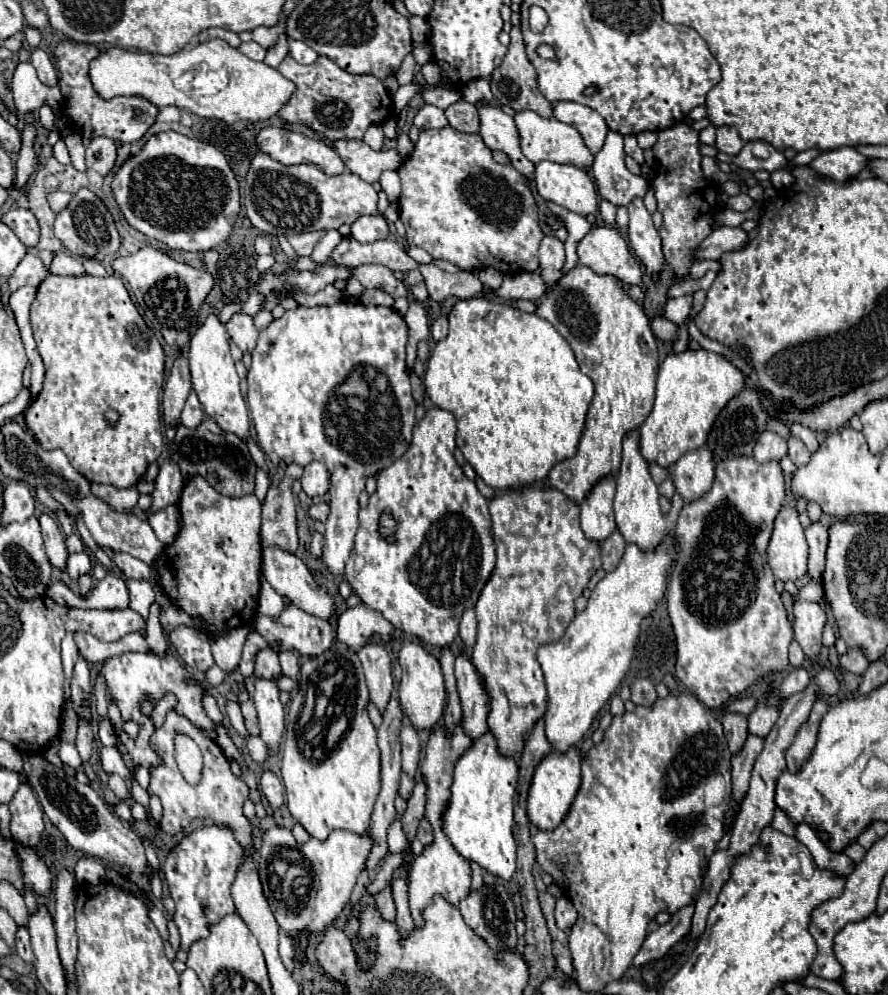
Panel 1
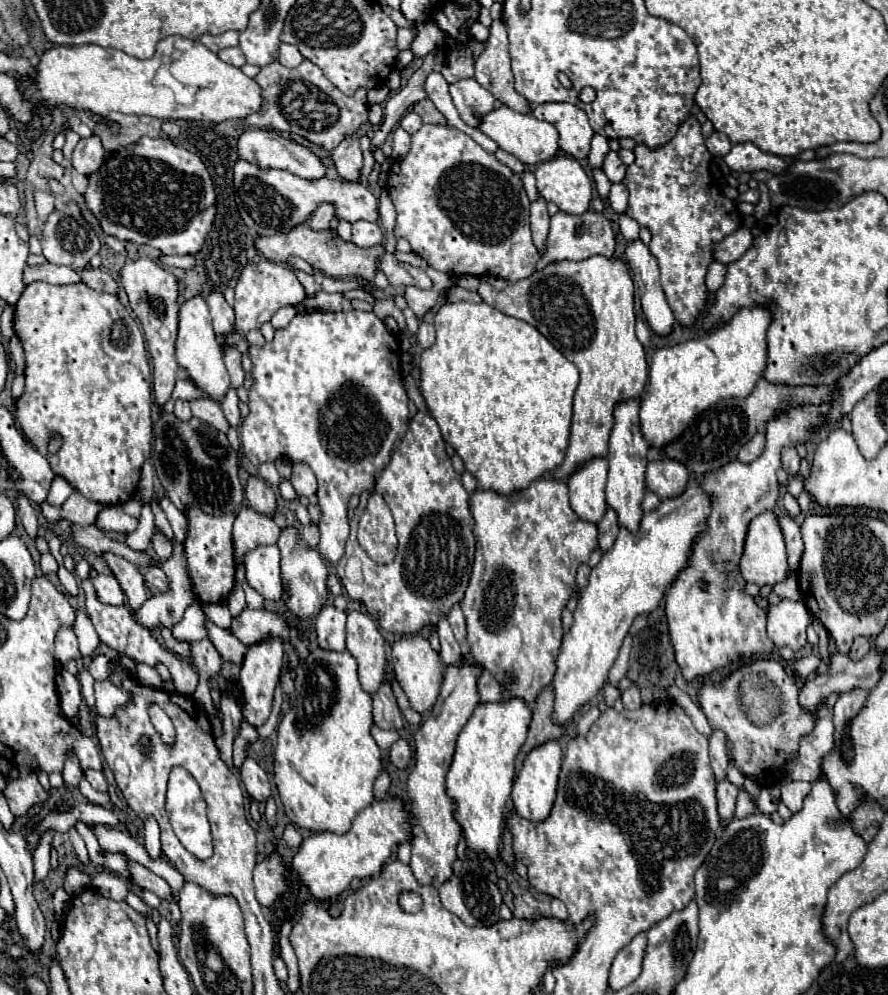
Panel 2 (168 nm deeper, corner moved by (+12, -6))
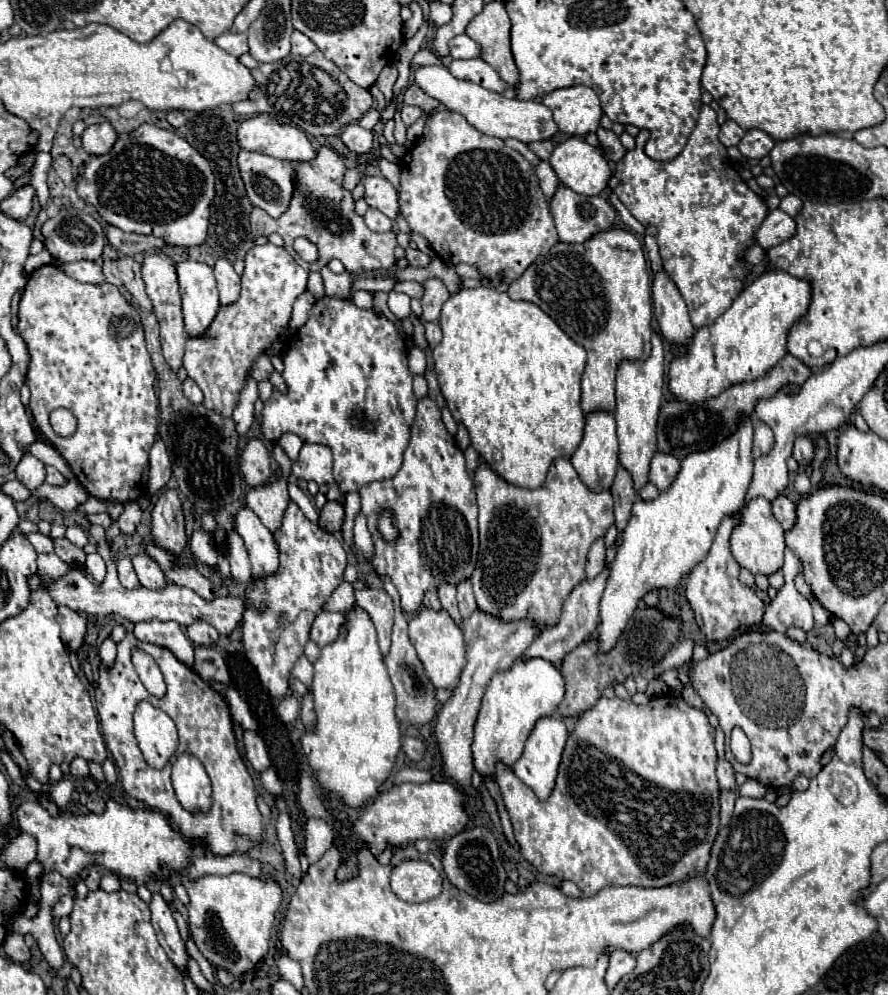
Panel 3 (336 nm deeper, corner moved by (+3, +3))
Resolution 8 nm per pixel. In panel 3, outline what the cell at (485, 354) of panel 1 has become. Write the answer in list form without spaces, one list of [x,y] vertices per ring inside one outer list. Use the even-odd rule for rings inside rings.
[[[483,286],[451,294],[441,308],[439,324],[443,340],[433,348],[435,372],[453,418],[465,424],[473,448],[499,476],[523,488],[543,486],[551,462],[559,456],[569,458],[583,438],[581,374],[587,364],[585,348],[571,340],[537,304],[511,300],[507,292]],[[495,450],[503,454],[501,462],[493,460]]]

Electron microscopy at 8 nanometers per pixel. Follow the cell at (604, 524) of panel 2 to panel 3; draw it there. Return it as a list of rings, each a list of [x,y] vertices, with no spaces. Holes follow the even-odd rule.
[[[623,466],[617,468],[617,476],[611,486],[611,494],[615,498],[615,526],[621,532],[627,526],[627,520],[631,518],[631,506],[637,500],[637,490],[633,486],[633,478]]]

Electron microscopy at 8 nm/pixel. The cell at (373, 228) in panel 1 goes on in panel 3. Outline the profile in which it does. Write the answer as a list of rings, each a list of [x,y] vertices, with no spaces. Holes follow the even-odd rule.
[[[369,208],[363,218],[365,218],[365,224],[367,224],[373,232],[389,232],[391,226],[393,226],[391,218],[387,218],[387,216],[385,216],[381,210],[377,210],[377,208]]]

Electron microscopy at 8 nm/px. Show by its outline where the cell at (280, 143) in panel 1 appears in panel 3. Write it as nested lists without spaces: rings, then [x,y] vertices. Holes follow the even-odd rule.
[[[267,114],[243,120],[237,130],[237,142],[243,150],[261,152],[289,162],[305,162],[315,158],[315,148],[301,128],[269,122]]]

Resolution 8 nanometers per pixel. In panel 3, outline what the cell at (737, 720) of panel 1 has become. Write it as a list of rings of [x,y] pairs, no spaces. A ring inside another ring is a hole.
[[[727,760],[717,762],[717,780],[719,780],[721,790],[737,790],[735,770],[731,768],[731,764]]]

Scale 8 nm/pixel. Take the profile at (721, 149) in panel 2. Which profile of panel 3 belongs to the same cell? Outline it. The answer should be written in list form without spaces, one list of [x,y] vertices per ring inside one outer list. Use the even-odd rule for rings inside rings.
[[[727,120],[723,126],[721,126],[721,132],[719,132],[719,140],[725,144],[725,146],[737,146],[739,140],[745,136],[745,130],[735,124],[733,120]]]

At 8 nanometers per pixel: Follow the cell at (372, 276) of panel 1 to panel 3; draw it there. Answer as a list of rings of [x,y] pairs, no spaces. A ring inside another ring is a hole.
[[[321,146],[317,150],[317,156],[309,162],[299,162],[295,168],[295,190],[291,204],[287,212],[283,212],[279,218],[271,218],[265,210],[253,206],[249,212],[249,222],[251,222],[251,234],[253,238],[259,236],[269,236],[271,232],[277,232],[285,240],[285,250],[305,268],[319,272],[323,266],[329,264],[329,260],[339,258],[345,266],[347,272],[351,274],[365,274],[365,272],[375,272],[375,270],[391,270],[395,266],[395,256],[393,250],[397,246],[397,236],[395,232],[371,232],[363,218],[355,214],[355,200],[349,190],[343,188],[343,174],[347,166],[341,160],[341,156],[331,150],[329,146]],[[297,236],[307,236],[311,242],[317,244],[319,248],[319,260],[309,264],[303,262],[297,252],[293,250],[293,240]]]

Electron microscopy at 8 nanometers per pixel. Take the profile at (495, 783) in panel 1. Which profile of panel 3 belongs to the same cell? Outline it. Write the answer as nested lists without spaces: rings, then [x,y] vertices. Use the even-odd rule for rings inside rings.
[[[517,658],[511,668],[497,672],[483,696],[483,704],[475,724],[473,766],[481,776],[495,772],[495,762],[501,760],[513,766],[523,752],[523,744],[535,722],[543,716],[555,716],[565,694],[565,680],[559,666],[543,658]]]

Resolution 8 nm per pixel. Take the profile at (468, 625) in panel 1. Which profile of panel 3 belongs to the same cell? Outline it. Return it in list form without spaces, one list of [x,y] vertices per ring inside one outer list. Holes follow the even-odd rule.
[[[461,580],[457,584],[457,600],[459,600],[459,610],[461,610],[461,618],[471,616],[471,612],[475,612],[477,604],[473,598],[473,590],[471,590],[471,580]]]

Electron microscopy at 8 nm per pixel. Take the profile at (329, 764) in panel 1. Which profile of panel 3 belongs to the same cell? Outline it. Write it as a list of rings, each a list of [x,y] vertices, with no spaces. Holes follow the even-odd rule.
[[[353,606],[345,612],[345,624],[339,628],[337,640],[321,648],[321,656],[315,662],[315,678],[311,690],[315,698],[317,732],[305,732],[301,738],[303,754],[307,756],[323,790],[339,794],[347,806],[357,808],[369,798],[377,796],[377,790],[387,780],[401,748],[401,730],[395,716],[395,692],[391,688],[391,680],[377,646],[377,632],[367,610]]]

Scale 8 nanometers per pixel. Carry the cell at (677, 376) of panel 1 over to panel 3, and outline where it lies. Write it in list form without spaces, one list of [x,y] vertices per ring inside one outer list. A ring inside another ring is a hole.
[[[785,270],[763,272],[735,298],[731,308],[721,314],[715,324],[695,332],[685,354],[673,358],[669,368],[669,390],[677,400],[699,402],[707,396],[717,396],[731,384],[765,376],[787,354],[787,334],[793,324],[807,314],[809,302],[809,280],[795,278]]]

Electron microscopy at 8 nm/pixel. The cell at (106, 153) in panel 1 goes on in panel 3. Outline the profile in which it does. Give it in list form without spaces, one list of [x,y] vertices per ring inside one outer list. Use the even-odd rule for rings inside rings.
[[[109,122],[103,124],[93,124],[87,126],[87,130],[83,132],[83,148],[89,154],[107,154],[111,150],[111,146],[117,140],[117,132],[113,130],[113,126]]]

